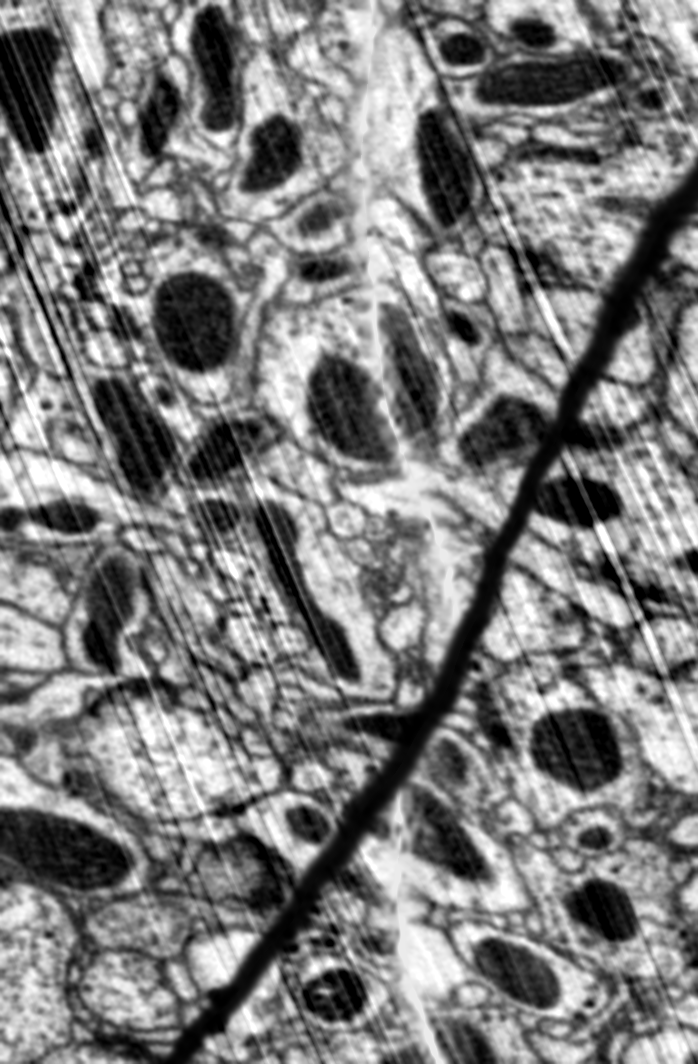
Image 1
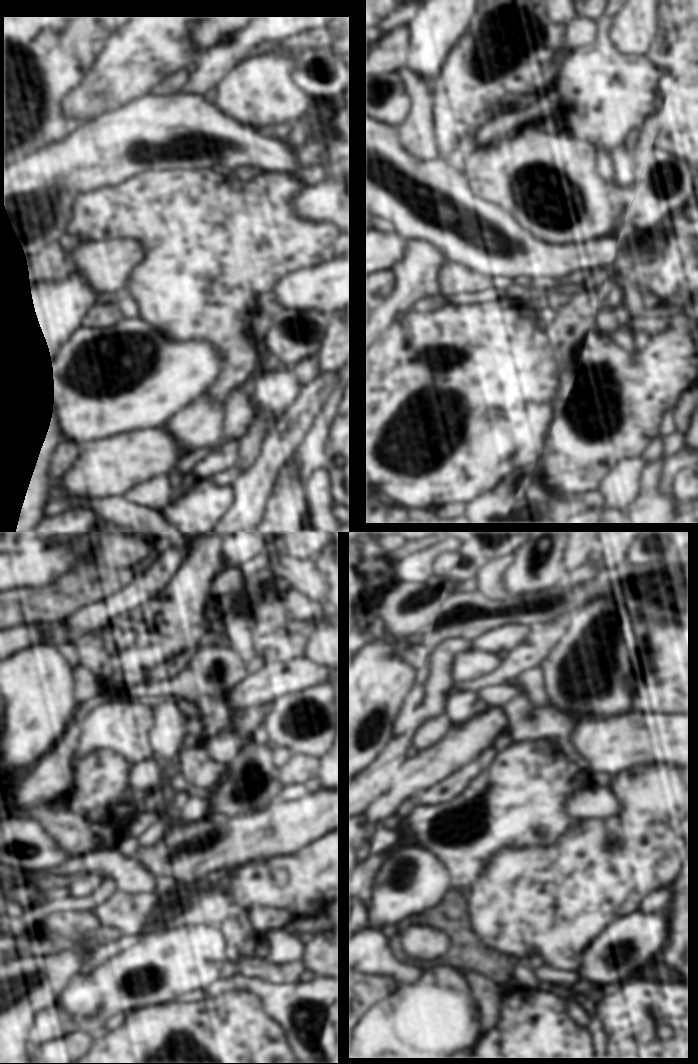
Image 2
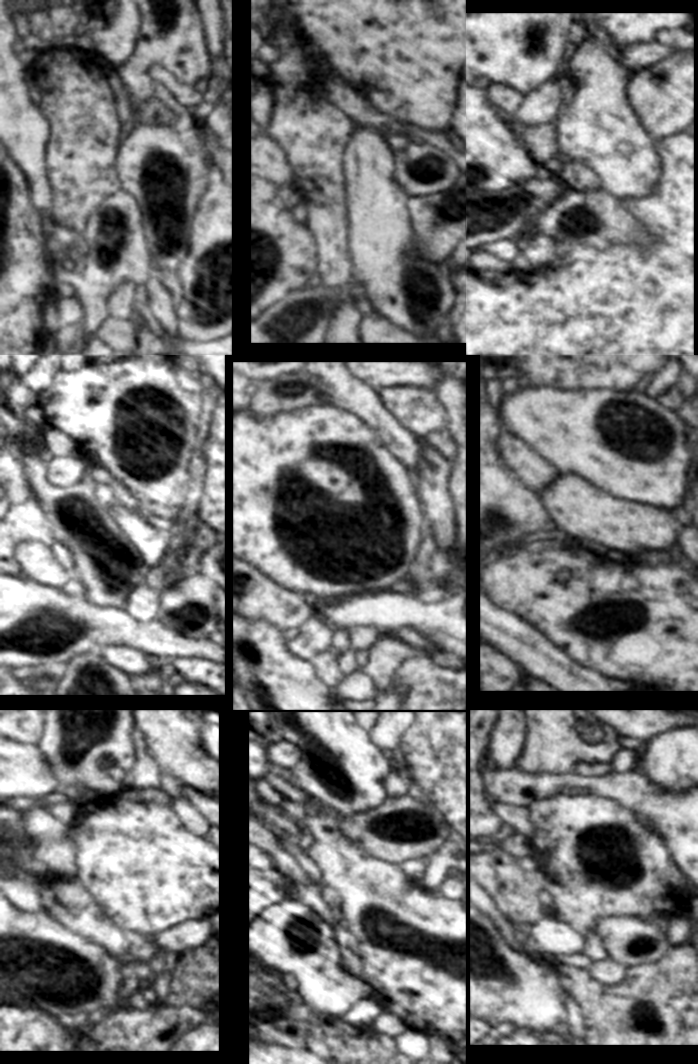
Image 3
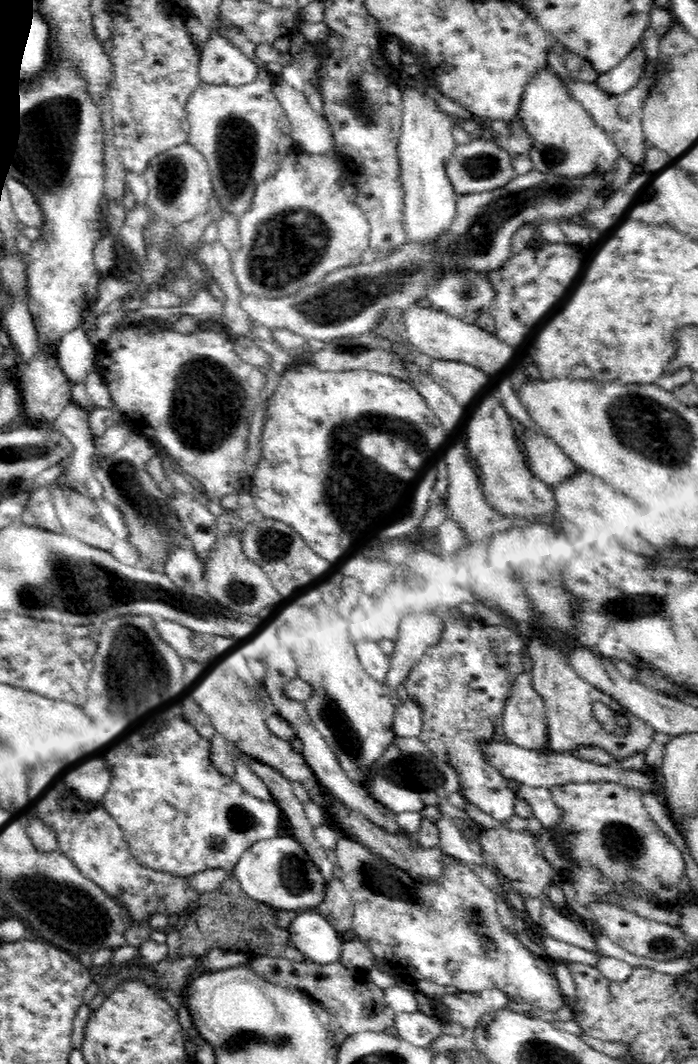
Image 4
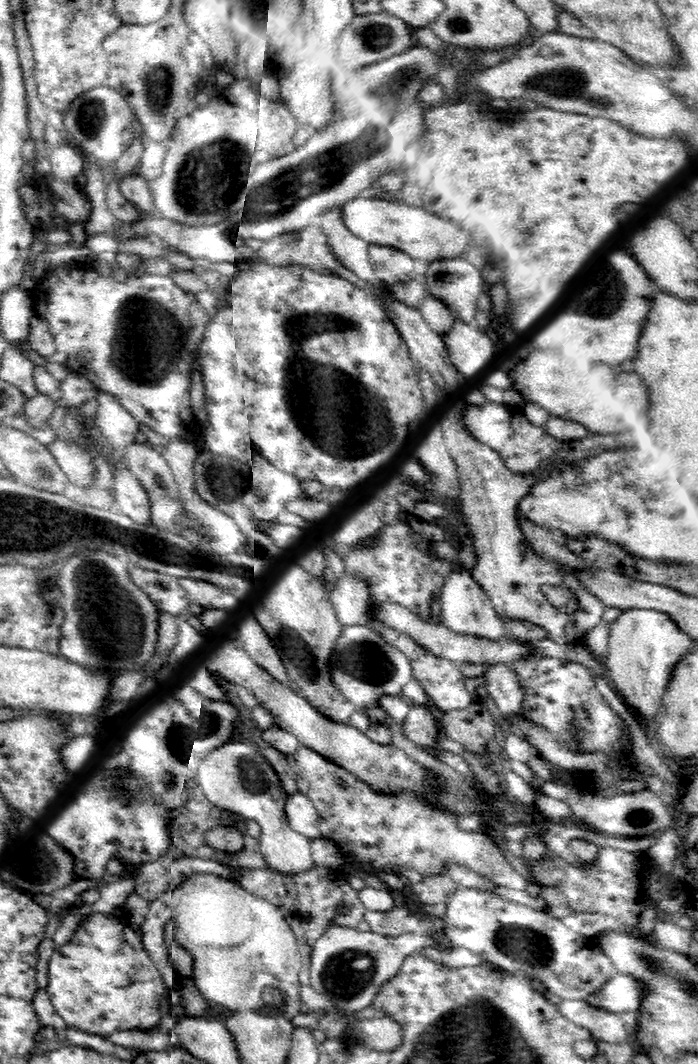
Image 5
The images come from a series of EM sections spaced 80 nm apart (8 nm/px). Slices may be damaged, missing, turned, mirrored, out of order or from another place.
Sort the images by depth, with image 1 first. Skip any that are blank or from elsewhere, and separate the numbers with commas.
1, 3, 4, 5, 2

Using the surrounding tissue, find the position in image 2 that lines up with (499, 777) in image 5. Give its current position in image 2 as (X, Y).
(173, 821)

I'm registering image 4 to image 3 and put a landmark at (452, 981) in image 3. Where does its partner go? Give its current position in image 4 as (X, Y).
(443, 938)

